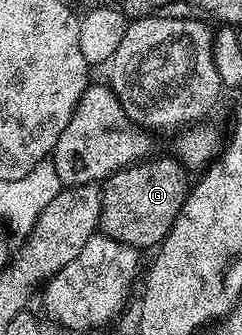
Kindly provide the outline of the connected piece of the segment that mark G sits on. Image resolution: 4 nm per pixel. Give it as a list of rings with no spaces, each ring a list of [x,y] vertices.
[[[173,155],[147,158],[136,164],[128,164],[118,172],[106,177],[101,185],[100,206],[101,235],[121,244],[130,244],[139,250],[154,250],[170,232],[180,214],[186,193],[191,187],[191,177],[186,165]]]

